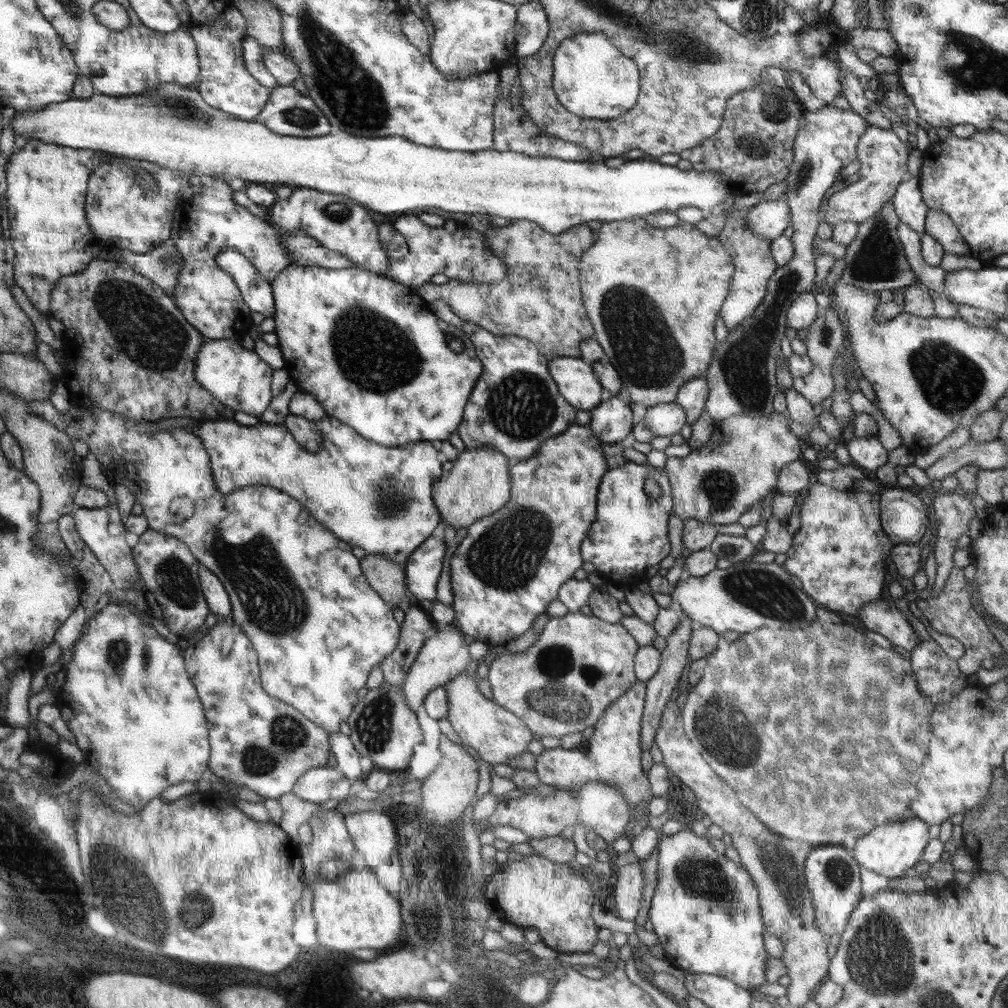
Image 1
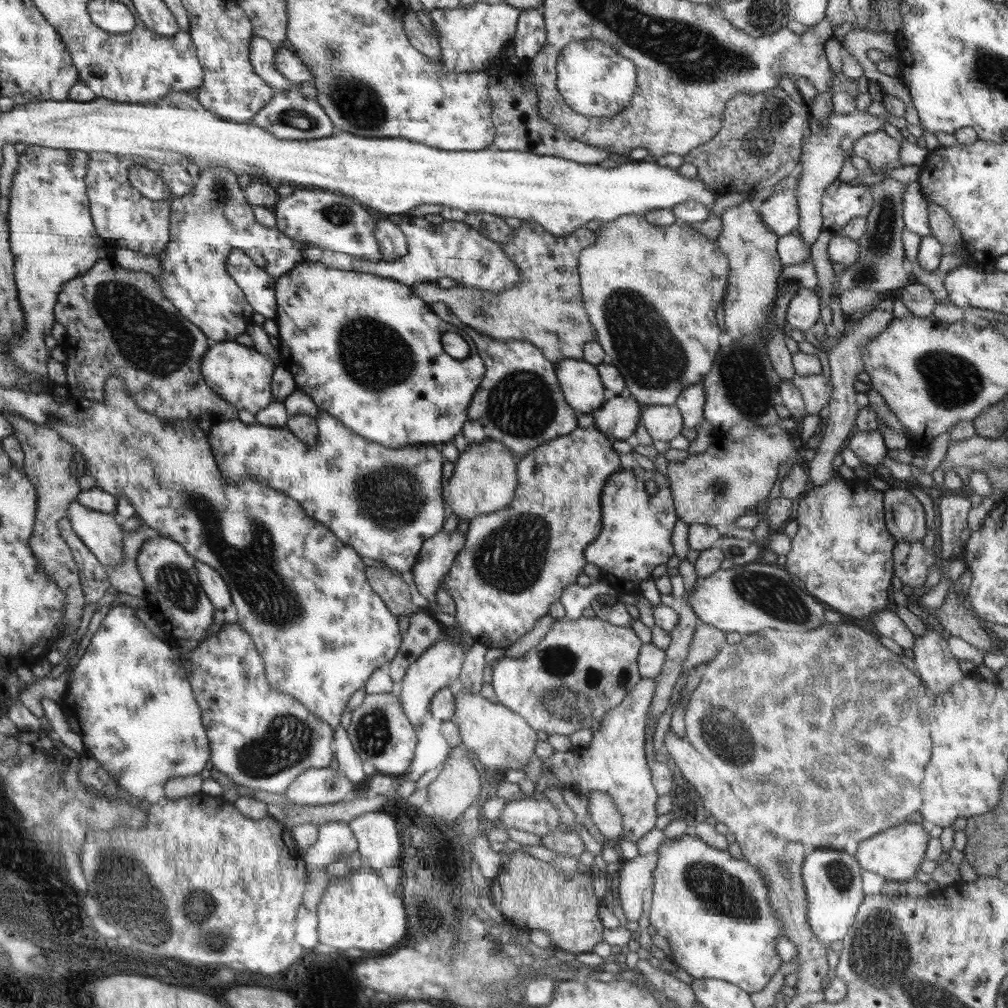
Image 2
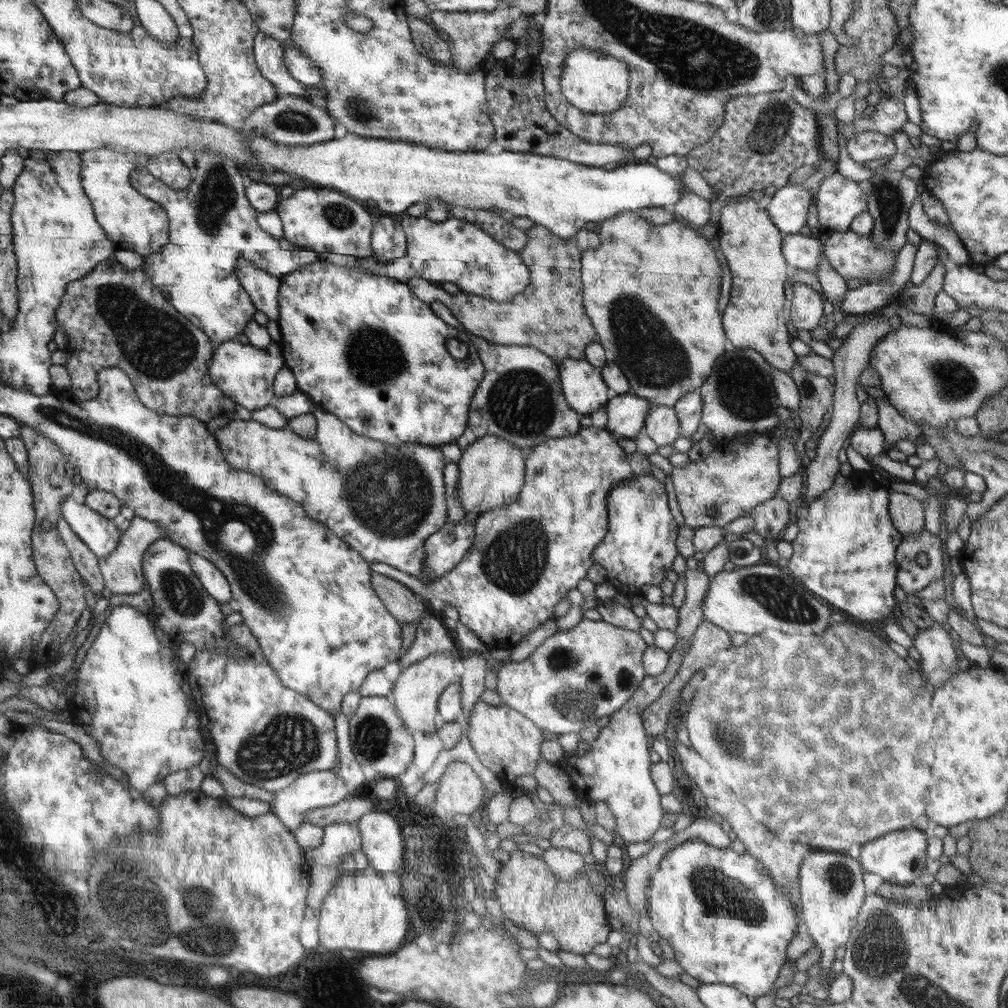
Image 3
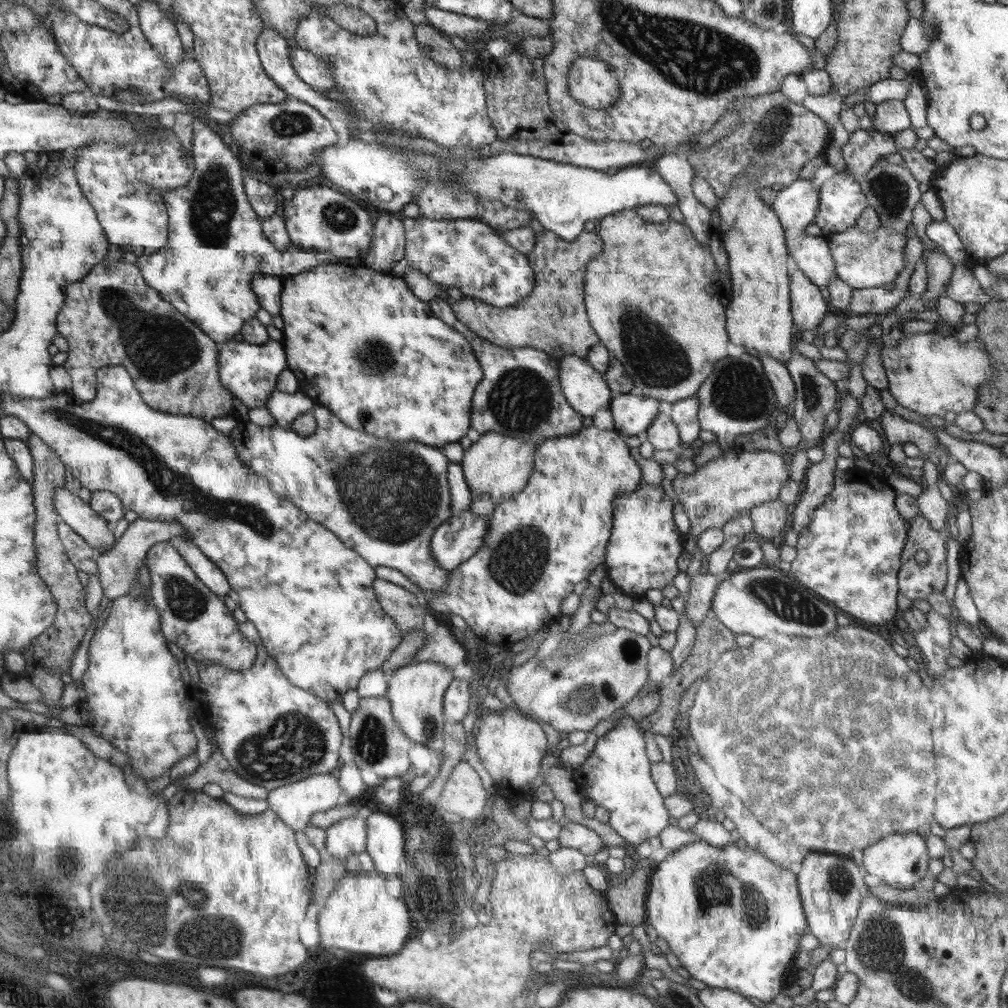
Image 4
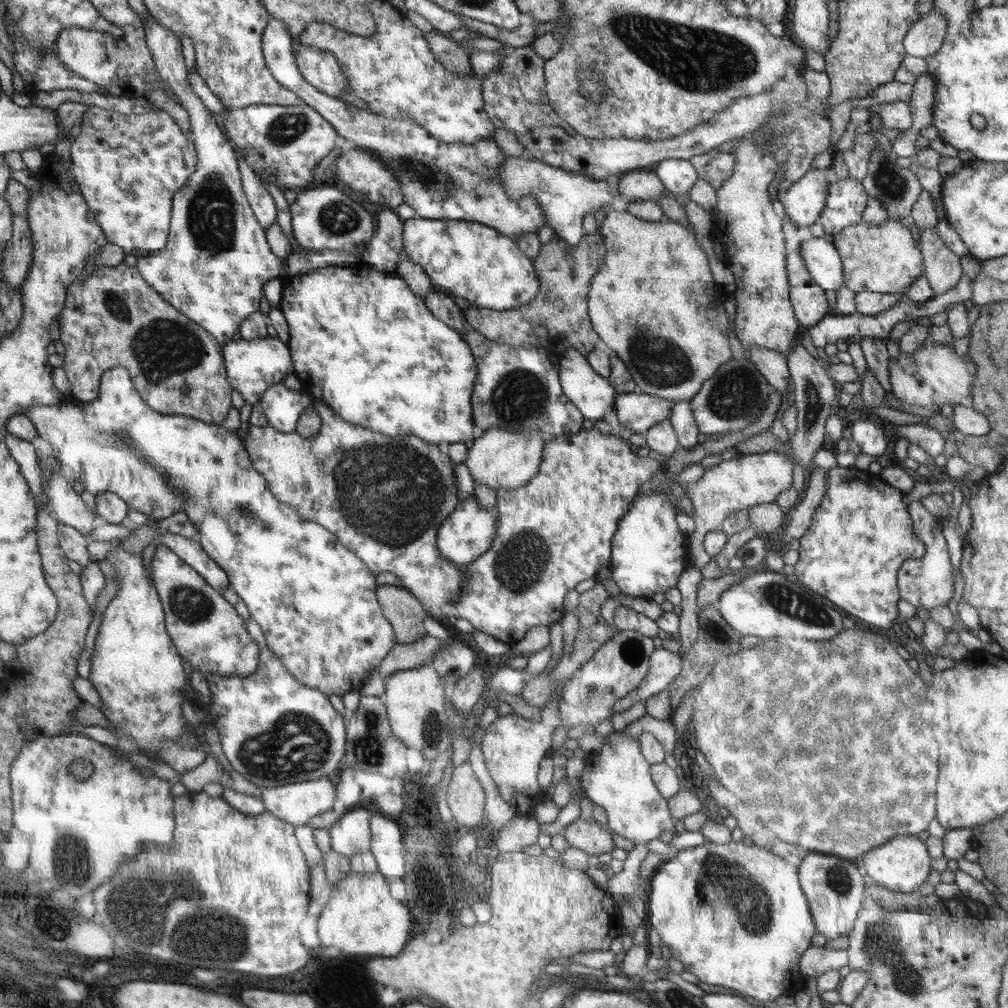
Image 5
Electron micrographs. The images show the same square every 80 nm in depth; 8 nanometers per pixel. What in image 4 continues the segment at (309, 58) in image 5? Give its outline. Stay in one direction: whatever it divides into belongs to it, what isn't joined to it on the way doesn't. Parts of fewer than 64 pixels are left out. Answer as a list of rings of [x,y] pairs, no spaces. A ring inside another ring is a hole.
[[[294,46],[290,50],[290,57],[296,74],[308,83],[308,86],[312,86],[320,92],[335,88],[331,62],[324,62],[323,59],[316,58],[315,54]]]

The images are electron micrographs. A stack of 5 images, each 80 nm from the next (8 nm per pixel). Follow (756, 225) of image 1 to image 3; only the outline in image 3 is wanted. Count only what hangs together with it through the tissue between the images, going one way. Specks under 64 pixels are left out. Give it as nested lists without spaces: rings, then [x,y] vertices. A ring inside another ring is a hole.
[[[803,184],[780,187],[768,204],[766,213],[770,221],[784,234],[798,234],[808,220],[808,210],[814,198]]]

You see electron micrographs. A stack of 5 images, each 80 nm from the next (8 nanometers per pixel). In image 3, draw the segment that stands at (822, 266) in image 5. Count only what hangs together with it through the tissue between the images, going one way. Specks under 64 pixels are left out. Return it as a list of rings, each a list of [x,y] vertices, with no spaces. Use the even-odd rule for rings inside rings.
[[[784,234],[782,243],[782,254],[786,259],[787,265],[798,270],[808,270],[818,276],[817,266],[824,257],[819,237],[814,238],[810,235]]]

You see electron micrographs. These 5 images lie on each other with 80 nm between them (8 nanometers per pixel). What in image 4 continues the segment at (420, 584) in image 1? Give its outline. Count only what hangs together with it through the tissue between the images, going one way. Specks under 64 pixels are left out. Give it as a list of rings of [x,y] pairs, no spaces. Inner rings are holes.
[[[468,509],[462,511],[458,517],[453,516],[443,522],[431,538],[432,555],[439,566],[442,566],[443,570],[451,571],[458,568],[463,562],[470,560],[486,542],[488,521],[490,521],[488,516],[475,515]]]

